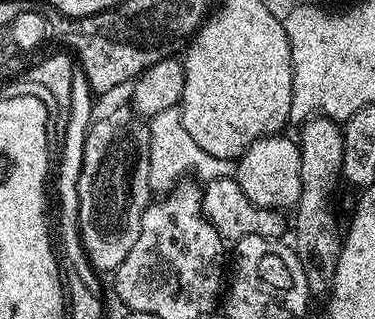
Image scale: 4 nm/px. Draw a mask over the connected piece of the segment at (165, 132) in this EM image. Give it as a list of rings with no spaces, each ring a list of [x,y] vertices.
[[[179,107],[165,109],[165,113],[150,116],[147,123],[149,129],[149,185],[152,192],[166,193],[176,183],[194,177],[199,181],[208,179],[230,179],[233,175],[233,163],[230,159],[213,157],[193,141],[193,137],[185,130],[183,113]]]

